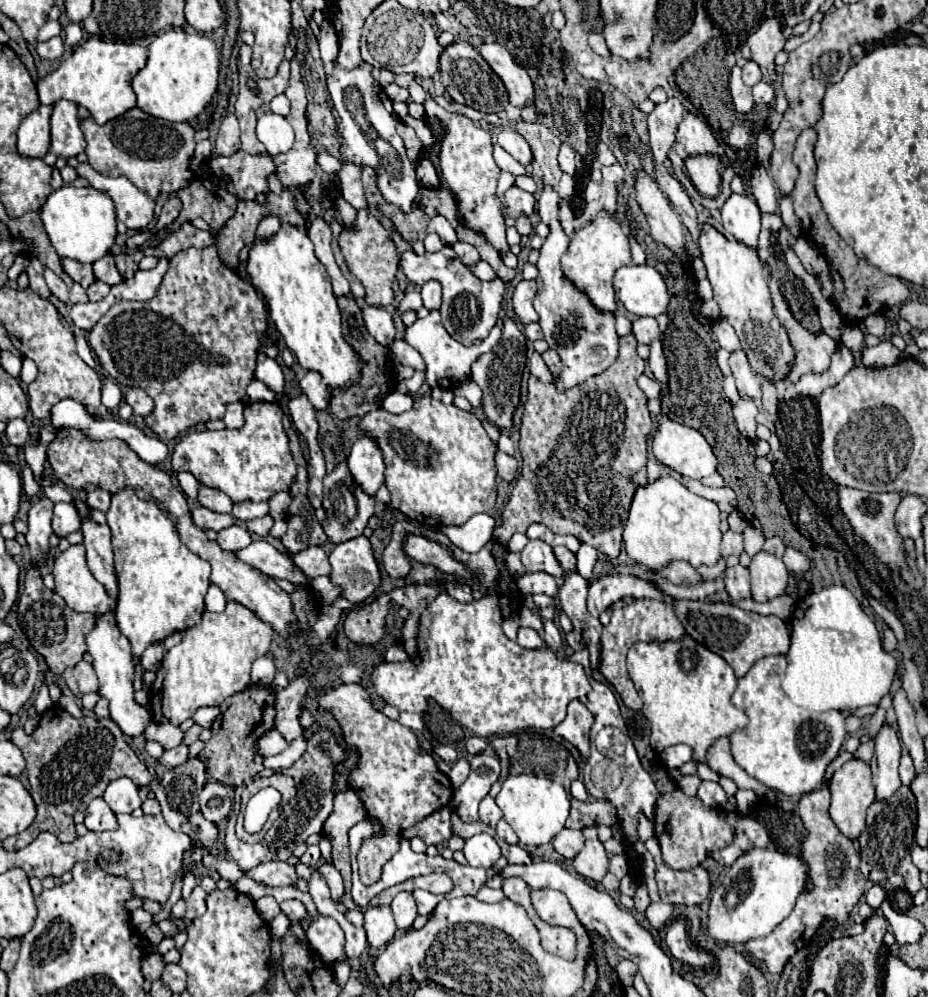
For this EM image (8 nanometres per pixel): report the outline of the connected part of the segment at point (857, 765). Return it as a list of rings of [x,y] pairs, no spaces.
[[[851,758],[849,762],[845,762],[833,776],[829,782],[829,790],[831,790],[831,808],[829,814],[833,818],[833,822],[837,824],[837,828],[849,836],[851,840],[857,838],[863,830],[865,830],[865,812],[871,806],[871,802],[875,800],[875,788],[871,782],[871,768],[865,760],[861,758]]]

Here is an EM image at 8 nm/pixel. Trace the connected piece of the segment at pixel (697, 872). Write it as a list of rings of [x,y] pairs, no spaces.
[[[649,838],[645,842],[645,848],[653,854],[655,864],[657,864],[657,886],[659,886],[659,896],[663,902],[669,904],[685,904],[693,906],[709,896],[709,876],[707,872],[697,866],[687,872],[675,872],[671,870],[663,858],[661,858],[661,848],[655,838]]]

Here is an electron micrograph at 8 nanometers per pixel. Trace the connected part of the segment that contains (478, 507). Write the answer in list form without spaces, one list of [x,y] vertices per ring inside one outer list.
[[[423,396],[415,400],[409,412],[391,414],[383,408],[367,412],[359,428],[371,440],[377,440],[381,454],[385,456],[385,486],[391,492],[391,504],[401,510],[407,518],[437,526],[461,526],[477,512],[489,512],[497,500],[497,470],[495,470],[495,454],[497,446],[489,440],[481,422],[475,414],[459,410],[457,406],[445,406],[431,396]]]

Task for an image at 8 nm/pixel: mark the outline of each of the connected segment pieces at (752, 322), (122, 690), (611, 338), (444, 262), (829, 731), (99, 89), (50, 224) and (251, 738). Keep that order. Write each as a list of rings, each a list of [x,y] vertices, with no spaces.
[[[711,224],[701,226],[697,244],[707,268],[707,278],[715,292],[715,300],[721,306],[721,316],[735,328],[751,368],[759,376],[765,376],[769,380],[785,378],[789,372],[789,362],[793,360],[793,348],[789,344],[785,328],[773,314],[773,302],[767,286],[767,266],[759,260],[753,248],[725,238]]]
[[[113,612],[99,616],[97,626],[87,636],[87,650],[93,656],[93,668],[99,678],[99,694],[109,700],[111,720],[121,728],[121,732],[125,736],[129,736],[129,738],[141,736],[145,732],[145,728],[153,722],[153,716],[151,716],[149,706],[141,706],[133,698],[135,666],[131,662],[131,646],[129,646],[129,640],[119,632]]]
[[[543,186],[539,194],[539,214],[541,220],[547,222],[551,228],[551,234],[547,236],[545,244],[541,246],[541,256],[537,262],[539,276],[537,276],[537,296],[535,296],[535,310],[539,314],[539,324],[543,328],[545,340],[549,346],[557,350],[557,354],[563,360],[563,370],[557,376],[557,392],[565,392],[583,380],[601,374],[607,370],[615,358],[619,348],[619,336],[615,332],[615,316],[599,312],[585,294],[581,294],[571,282],[563,278],[561,272],[561,256],[565,254],[569,246],[569,238],[565,236],[559,220],[557,220],[557,192],[549,186]]]
[[[443,246],[439,252],[425,252],[425,254],[415,254],[413,250],[405,250],[401,254],[399,262],[403,274],[407,276],[427,276],[427,280],[437,280],[443,286],[443,304],[441,304],[441,318],[445,330],[455,338],[455,340],[483,340],[489,330],[495,326],[499,320],[501,312],[501,298],[505,284],[501,278],[495,276],[491,282],[483,282],[477,276],[473,276],[461,260],[457,260],[457,254],[453,252],[451,246]]]
[[[767,656],[757,660],[753,668],[743,678],[739,678],[731,700],[747,714],[749,724],[729,738],[735,762],[749,776],[787,796],[801,796],[821,788],[825,768],[837,756],[847,730],[841,712],[809,712],[785,696],[781,688],[785,666],[785,656]]]
[[[93,36],[79,44],[73,54],[45,78],[45,88],[37,88],[40,103],[53,105],[59,98],[67,98],[79,106],[85,106],[97,124],[105,124],[135,106],[131,78],[145,66],[145,62],[147,48],[125,42],[103,42]]]
[[[63,186],[49,194],[47,202],[43,204],[41,218],[49,234],[49,240],[61,258],[93,264],[95,260],[105,256],[115,244],[117,236],[115,206],[113,200],[109,200],[109,196],[101,190]]]
[[[251,686],[243,692],[233,694],[229,700],[225,700],[221,706],[221,714],[215,718],[211,726],[211,740],[207,742],[201,756],[205,758],[207,774],[227,786],[241,786],[247,778],[255,776],[263,766],[257,766],[253,762],[255,740],[273,728],[275,720],[275,694],[271,688],[265,686]]]

